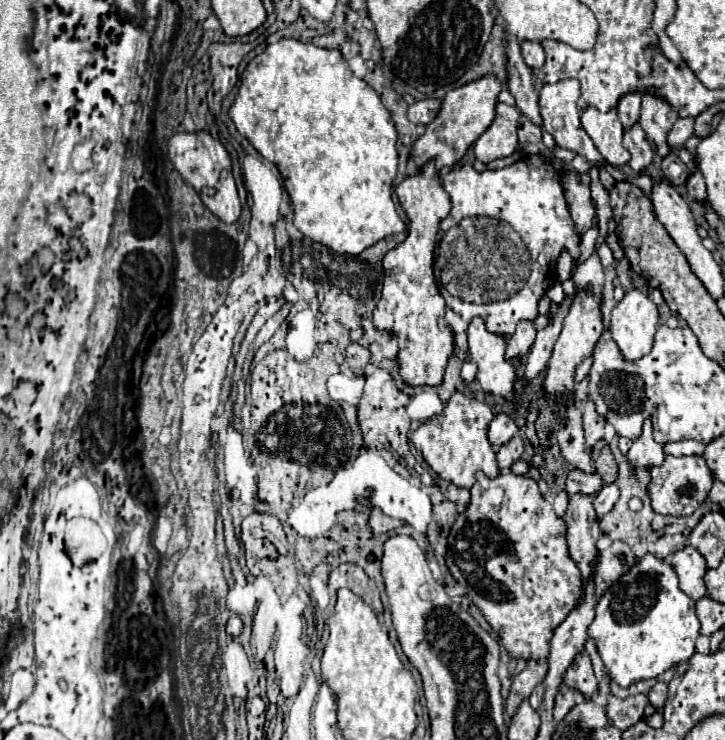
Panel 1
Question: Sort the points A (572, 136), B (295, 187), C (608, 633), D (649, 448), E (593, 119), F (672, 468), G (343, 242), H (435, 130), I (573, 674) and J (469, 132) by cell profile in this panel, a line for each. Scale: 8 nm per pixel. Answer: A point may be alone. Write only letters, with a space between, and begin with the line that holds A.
A
B G
C
D
E
F
H J
I

